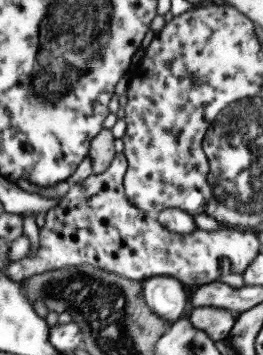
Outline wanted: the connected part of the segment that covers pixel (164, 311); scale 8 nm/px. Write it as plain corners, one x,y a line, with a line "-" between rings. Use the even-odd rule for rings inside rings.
154,276
141,281
146,304
163,319
170,322
183,318
188,296
184,285
176,278

